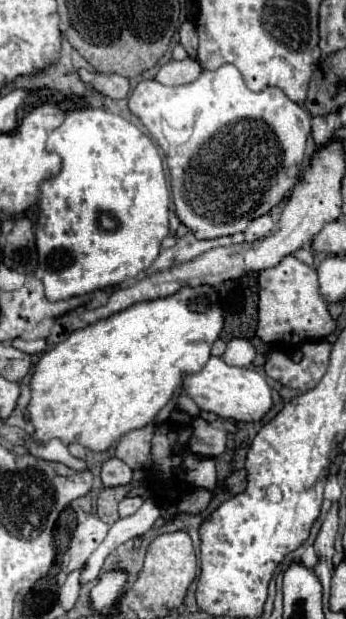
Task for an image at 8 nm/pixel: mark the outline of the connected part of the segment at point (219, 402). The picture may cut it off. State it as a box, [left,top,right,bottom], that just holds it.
[183,357,273,421]

